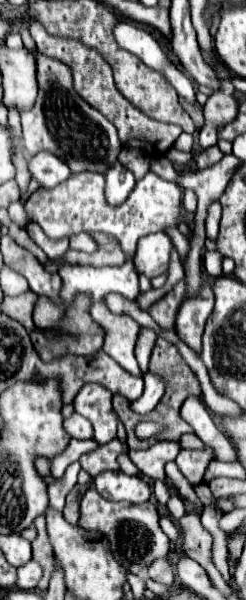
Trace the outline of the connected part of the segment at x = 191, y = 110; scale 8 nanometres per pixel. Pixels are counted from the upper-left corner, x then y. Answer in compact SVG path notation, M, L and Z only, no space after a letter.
M180 96L178 100L180 100L180 104L184 106L184 110L188 110L188 114L192 116L196 128L202 130L202 126L204 126L204 108L202 108L200 104L190 104L190 102L186 102L182 96Z

